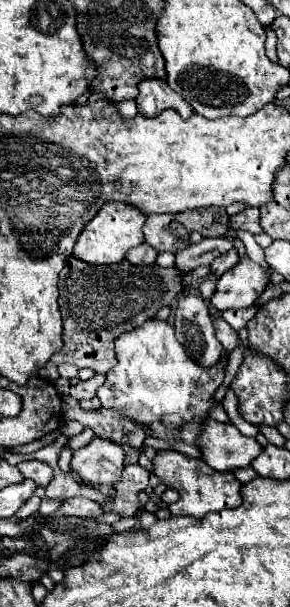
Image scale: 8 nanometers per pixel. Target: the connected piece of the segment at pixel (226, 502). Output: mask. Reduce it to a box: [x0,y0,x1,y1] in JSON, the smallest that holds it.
[153,449,241,519]

